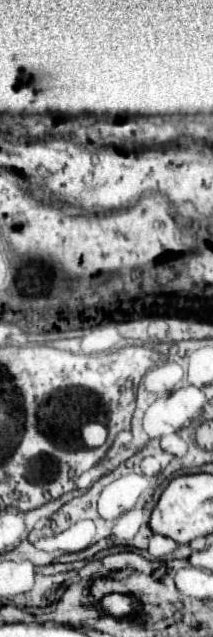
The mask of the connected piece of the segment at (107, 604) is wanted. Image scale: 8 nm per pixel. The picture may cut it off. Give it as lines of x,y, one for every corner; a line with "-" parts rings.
106,595
102,599
102,613
110,613
112,617
132,617
136,611
138,601
134,597
126,595

